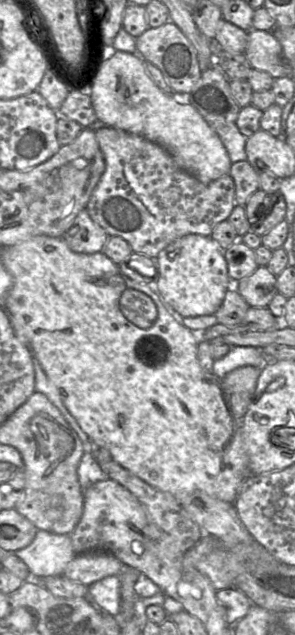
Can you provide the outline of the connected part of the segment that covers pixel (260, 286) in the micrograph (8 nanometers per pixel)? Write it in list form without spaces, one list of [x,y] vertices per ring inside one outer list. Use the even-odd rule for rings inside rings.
[[[258,266],[253,273],[239,280],[238,292],[250,307],[267,307],[278,293],[277,276],[266,266]]]

